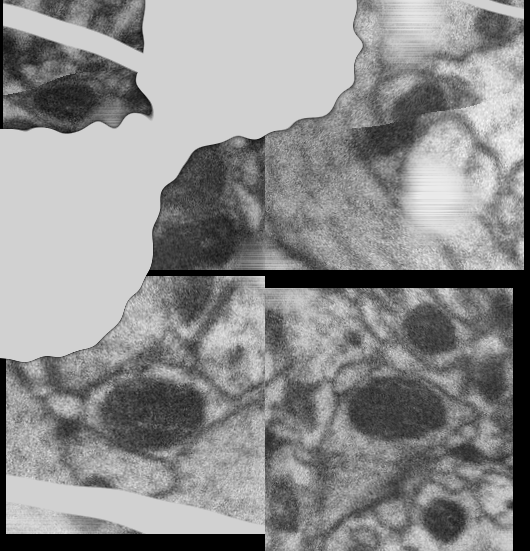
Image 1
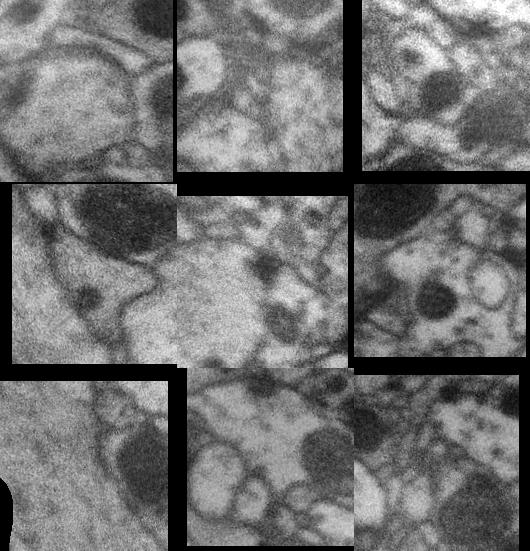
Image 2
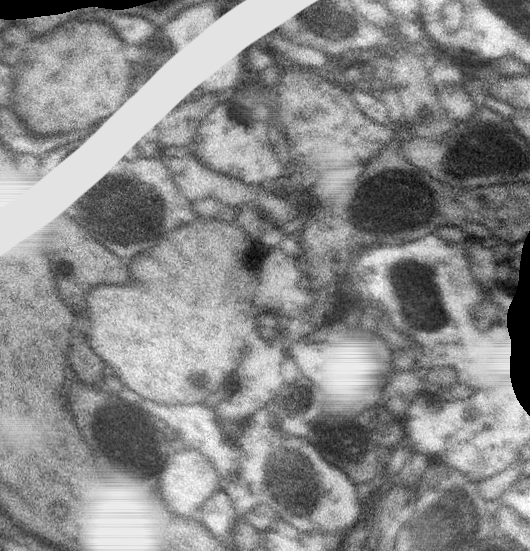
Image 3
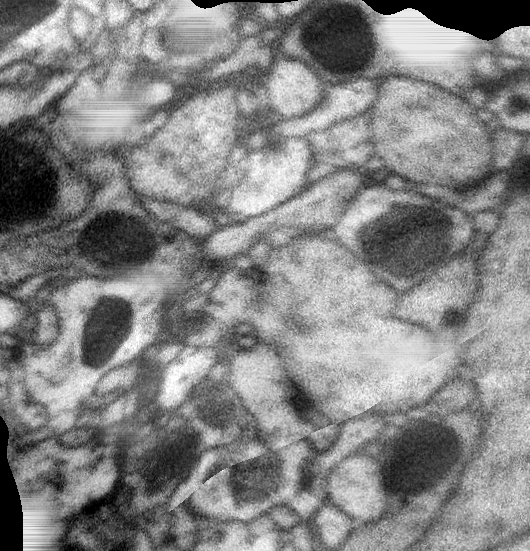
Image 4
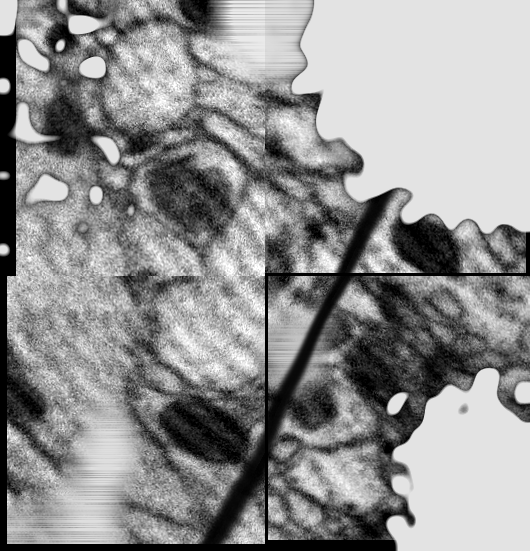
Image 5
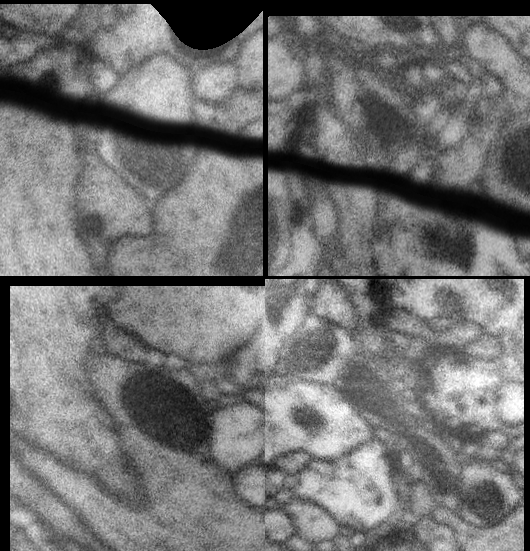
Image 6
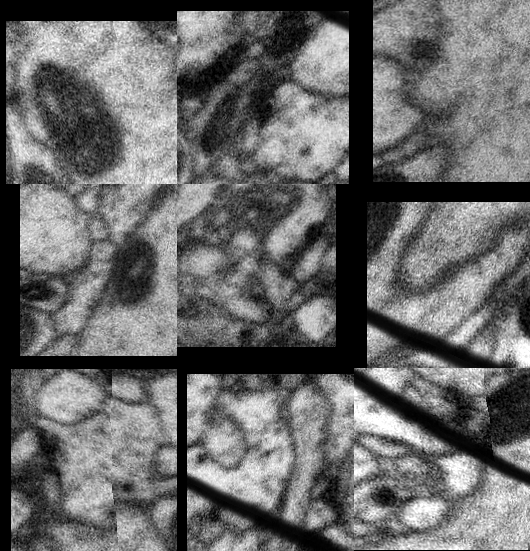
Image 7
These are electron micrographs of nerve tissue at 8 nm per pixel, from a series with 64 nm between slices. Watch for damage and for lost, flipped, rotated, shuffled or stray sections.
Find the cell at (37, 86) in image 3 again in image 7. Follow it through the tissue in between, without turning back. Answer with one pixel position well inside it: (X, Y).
(44, 230)

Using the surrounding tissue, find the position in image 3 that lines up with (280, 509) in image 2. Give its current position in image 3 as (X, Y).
(242, 525)

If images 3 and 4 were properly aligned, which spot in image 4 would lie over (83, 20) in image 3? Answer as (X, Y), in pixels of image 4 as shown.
(418, 83)

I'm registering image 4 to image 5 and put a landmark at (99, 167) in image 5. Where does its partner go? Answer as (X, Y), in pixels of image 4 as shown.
(494, 209)

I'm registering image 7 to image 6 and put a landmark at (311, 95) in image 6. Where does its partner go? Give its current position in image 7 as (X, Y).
(38, 424)

